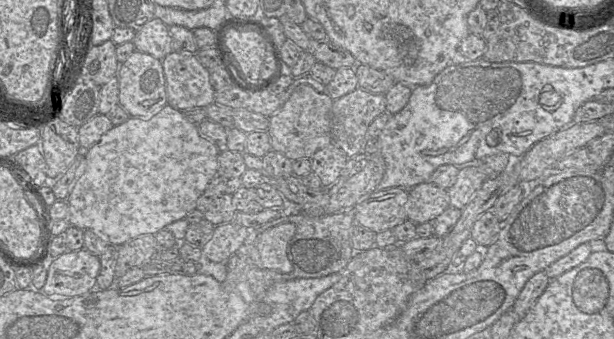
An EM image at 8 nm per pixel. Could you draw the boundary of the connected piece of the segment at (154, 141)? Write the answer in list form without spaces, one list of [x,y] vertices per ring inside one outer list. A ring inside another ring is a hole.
[[[165,105],[150,119],[130,117],[84,152],[86,169],[66,199],[70,225],[91,229],[115,246],[141,235],[155,235],[167,225],[184,219],[196,208],[199,197],[217,176],[220,153],[217,146],[200,133],[198,124],[187,120],[181,111],[170,105]]]

